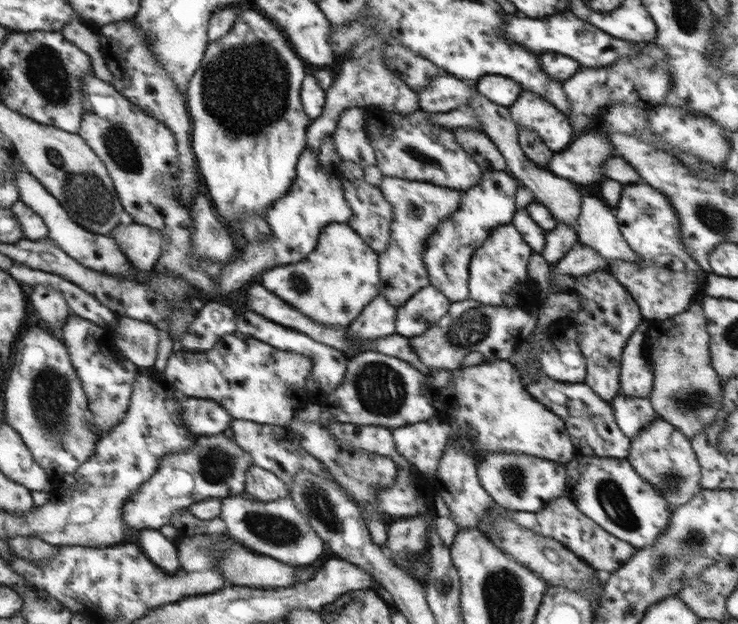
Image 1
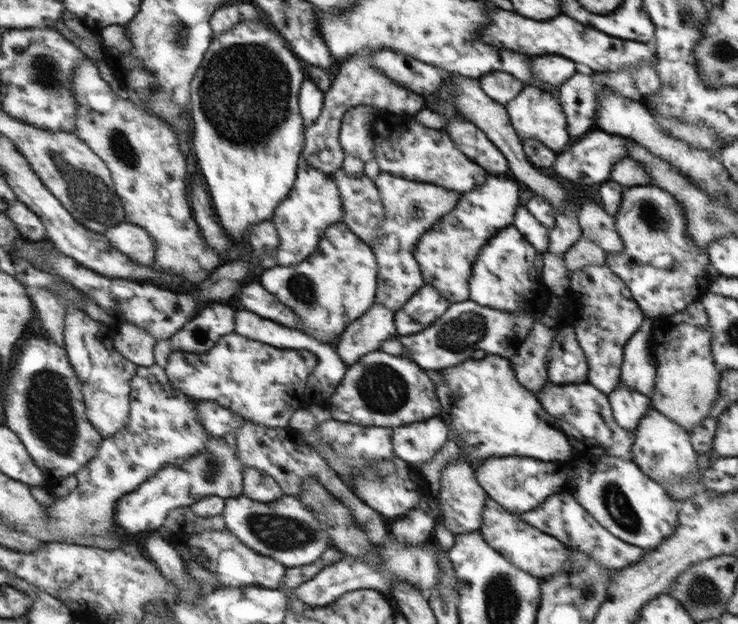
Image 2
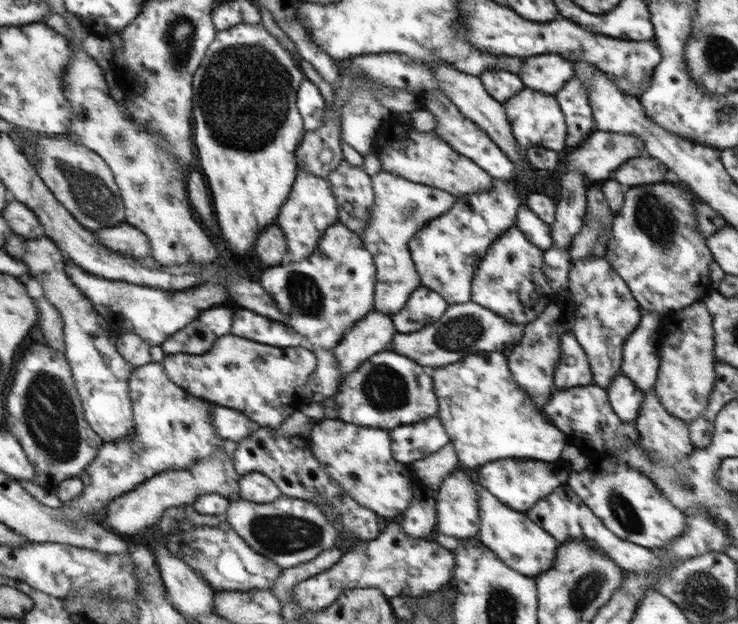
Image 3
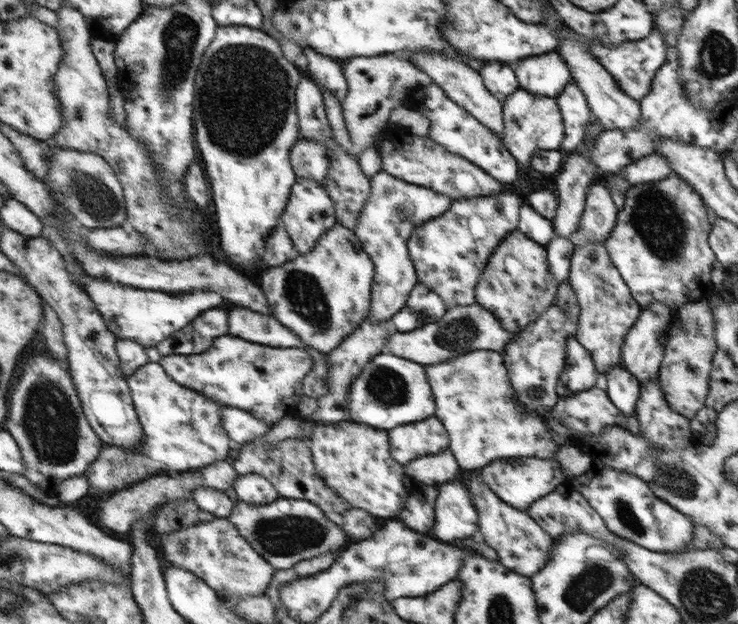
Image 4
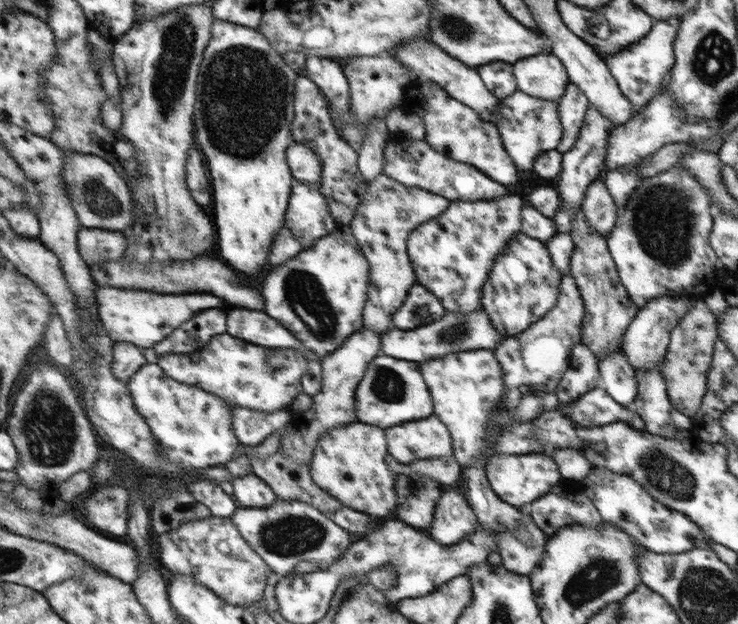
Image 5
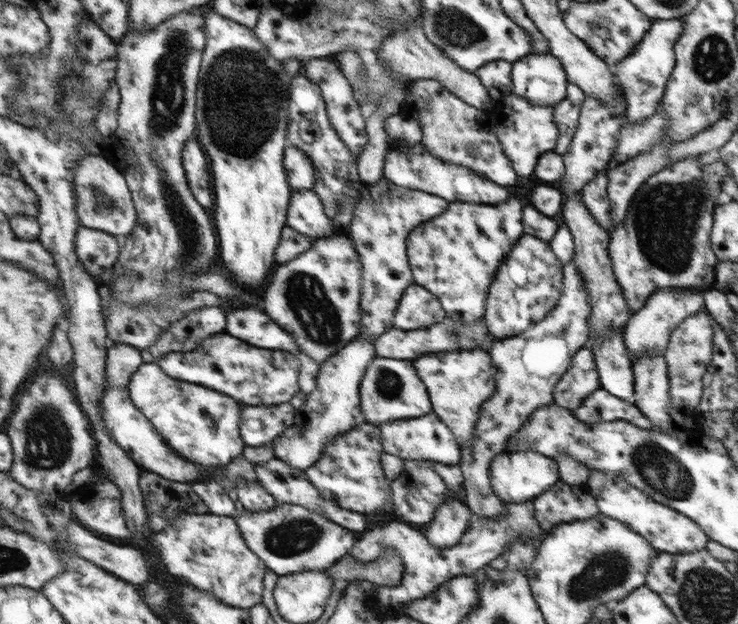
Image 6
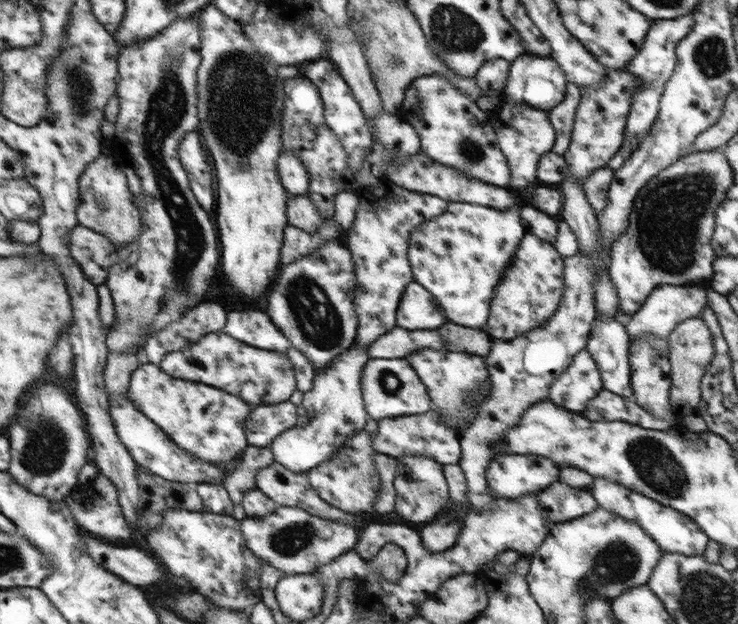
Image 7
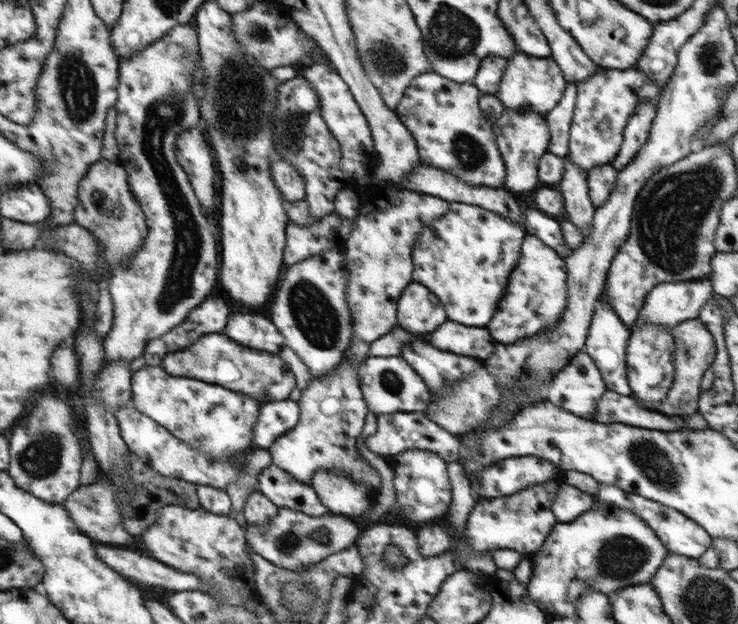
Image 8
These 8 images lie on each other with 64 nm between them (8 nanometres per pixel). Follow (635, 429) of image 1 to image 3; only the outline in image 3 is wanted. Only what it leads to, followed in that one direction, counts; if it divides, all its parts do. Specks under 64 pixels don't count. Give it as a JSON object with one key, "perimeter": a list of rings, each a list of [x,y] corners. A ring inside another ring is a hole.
{"perimeter":[[[615,374],[606,388],[610,408],[621,423],[633,423],[643,400],[643,392],[623,374]]]}

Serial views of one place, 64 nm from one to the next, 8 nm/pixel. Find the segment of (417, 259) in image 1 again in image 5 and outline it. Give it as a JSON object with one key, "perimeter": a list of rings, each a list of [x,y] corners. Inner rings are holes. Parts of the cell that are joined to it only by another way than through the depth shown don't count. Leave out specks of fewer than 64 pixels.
{"perimeter":[[[383,173],[367,183],[368,188],[365,189],[363,200],[357,206],[349,228],[359,243],[359,252],[363,253],[369,263],[362,326],[365,324],[367,328],[381,332],[391,320],[391,314],[403,304],[408,290],[417,284],[408,259],[408,234],[417,225],[440,217],[448,209],[449,199],[433,194],[432,191],[403,186]]]}

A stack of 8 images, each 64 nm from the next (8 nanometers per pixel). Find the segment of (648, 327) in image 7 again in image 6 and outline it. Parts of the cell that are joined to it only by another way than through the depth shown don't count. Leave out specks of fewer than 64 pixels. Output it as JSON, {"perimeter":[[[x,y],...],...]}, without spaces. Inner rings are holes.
{"perimeter":[[[687,289],[657,290],[648,297],[647,304],[634,311],[622,328],[623,340],[628,357],[638,358],[641,354],[662,352],[668,345],[668,337],[681,321],[693,316],[704,306],[703,292]]]}

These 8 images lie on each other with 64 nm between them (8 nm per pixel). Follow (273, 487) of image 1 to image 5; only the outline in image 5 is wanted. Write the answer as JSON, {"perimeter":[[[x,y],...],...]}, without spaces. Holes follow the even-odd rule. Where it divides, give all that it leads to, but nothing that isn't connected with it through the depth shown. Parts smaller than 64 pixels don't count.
{"perimeter":[[[256,475],[235,478],[227,489],[243,507],[266,507],[277,499],[268,484]]]}

